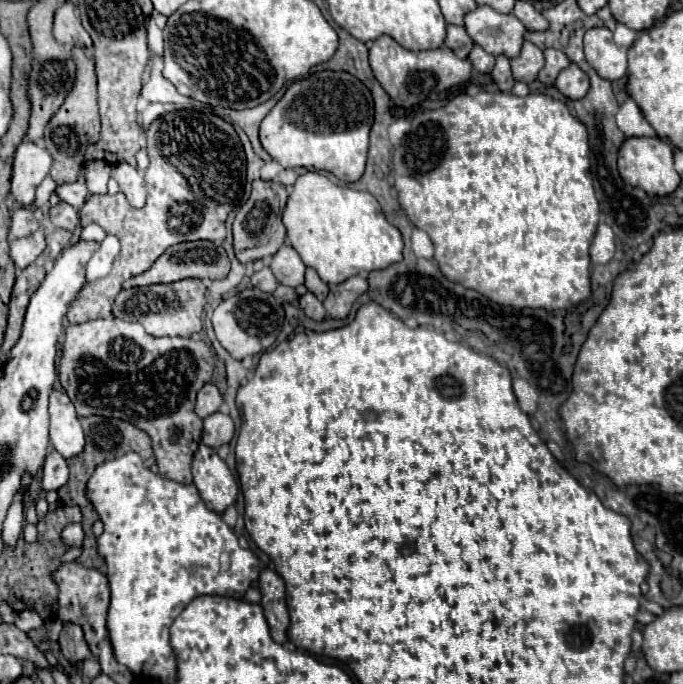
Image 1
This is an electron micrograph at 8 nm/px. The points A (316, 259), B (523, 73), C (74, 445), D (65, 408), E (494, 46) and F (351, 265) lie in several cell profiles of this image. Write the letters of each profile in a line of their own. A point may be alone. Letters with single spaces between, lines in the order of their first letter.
A F
B
C D
E

